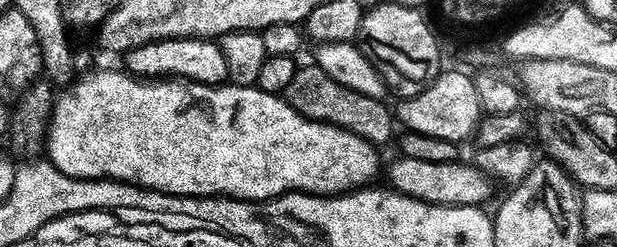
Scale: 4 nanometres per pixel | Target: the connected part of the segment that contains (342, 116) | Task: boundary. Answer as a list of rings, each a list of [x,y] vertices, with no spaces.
[[[318,65],[305,66],[300,72],[298,81],[290,85],[287,100],[300,114],[316,123],[332,123],[336,127],[346,129],[358,137],[362,137],[368,143],[373,143],[377,149],[384,149],[387,143],[397,142],[396,127],[398,119],[387,107],[387,102],[371,99],[362,93],[354,93],[346,89],[330,73],[323,71]]]

